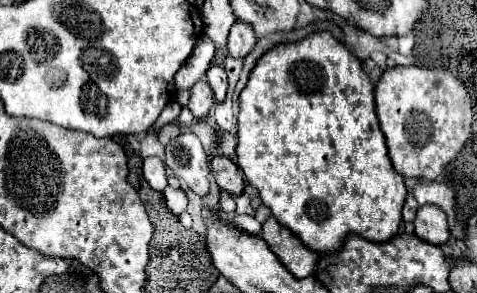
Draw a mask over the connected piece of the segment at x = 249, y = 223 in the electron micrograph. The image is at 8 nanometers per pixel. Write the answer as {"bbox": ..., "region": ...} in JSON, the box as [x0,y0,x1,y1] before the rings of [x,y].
{"bbox":[234,215,262,235],"region":[[[236,215],[234,225],[238,225],[240,229],[244,229],[244,231],[248,231],[252,235],[260,235],[260,231],[262,231],[262,225],[256,221],[254,215]]]}

